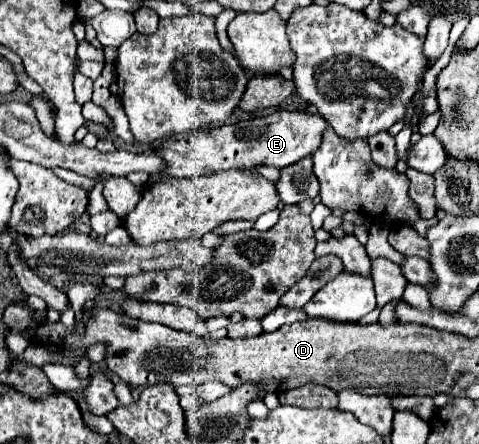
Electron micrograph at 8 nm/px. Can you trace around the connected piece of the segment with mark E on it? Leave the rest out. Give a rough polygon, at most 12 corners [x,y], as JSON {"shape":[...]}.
{"shape":[[317,111],[265,117],[167,141],[171,177],[283,169],[311,157]]}

